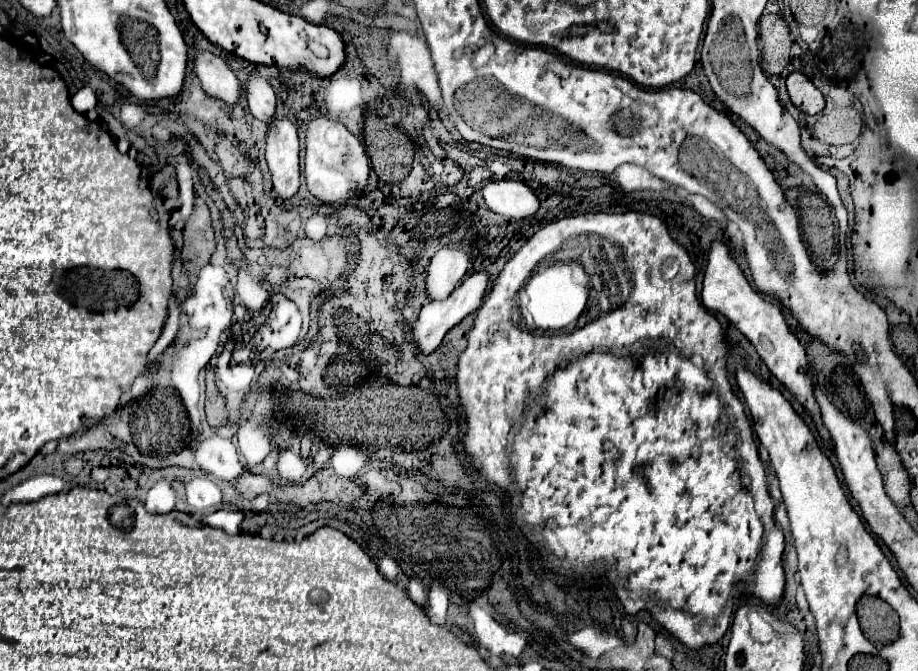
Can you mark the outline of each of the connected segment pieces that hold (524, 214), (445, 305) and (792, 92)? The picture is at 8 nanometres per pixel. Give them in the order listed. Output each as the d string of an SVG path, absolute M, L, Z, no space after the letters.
M518 180L490 182L488 186L484 186L482 194L490 210L506 218L528 218L534 216L540 208L538 196L530 190L530 186Z
M486 272L472 274L446 300L442 300L442 302L430 302L430 308L428 310L420 310L418 320L416 320L416 326L414 326L416 354L432 354L434 350L438 350L438 346L442 344L446 332L450 328L454 328L456 324L460 324L464 316L468 316L468 314L472 314L472 312L476 312L480 308L488 280L490 280L490 276Z
M792 72L786 80L786 88L788 88L788 96L792 100L792 104L802 110L804 114L818 114L824 110L826 102L822 92L800 72Z

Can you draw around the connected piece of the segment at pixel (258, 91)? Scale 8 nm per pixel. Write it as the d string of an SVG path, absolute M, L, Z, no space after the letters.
M250 76L246 86L248 110L254 118L262 120L264 124L272 124L276 112L276 96L272 86L262 76Z

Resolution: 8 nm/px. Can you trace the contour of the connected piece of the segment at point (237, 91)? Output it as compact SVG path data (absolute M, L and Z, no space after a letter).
M202 52L194 60L194 72L202 82L202 88L208 96L220 98L226 104L238 104L244 88L236 74L226 66L226 62L212 52Z

